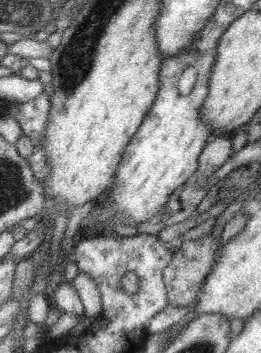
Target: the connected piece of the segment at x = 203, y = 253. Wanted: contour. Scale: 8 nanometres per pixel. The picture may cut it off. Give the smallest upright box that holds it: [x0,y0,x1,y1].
[162,230,219,307]

